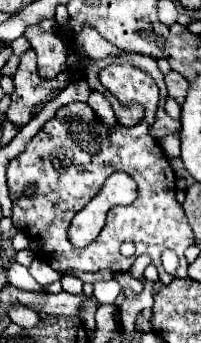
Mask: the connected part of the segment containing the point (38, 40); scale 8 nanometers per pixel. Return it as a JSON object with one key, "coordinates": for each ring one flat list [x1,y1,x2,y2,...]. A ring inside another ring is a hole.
{"coordinates":[[30,25,24,31,24,37,30,41,32,49,38,55,38,75,42,79,54,79,58,73,68,69,68,55,72,51,66,49,58,35,44,33,38,25]]}

